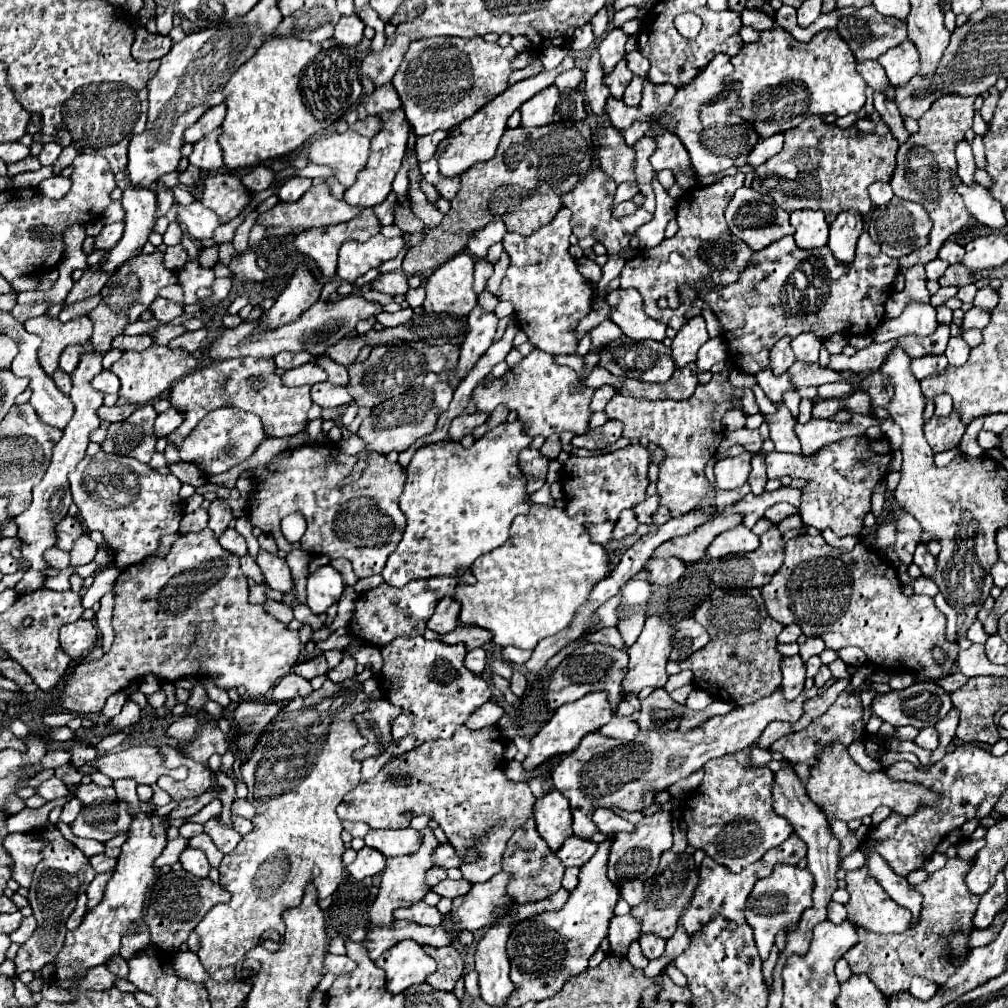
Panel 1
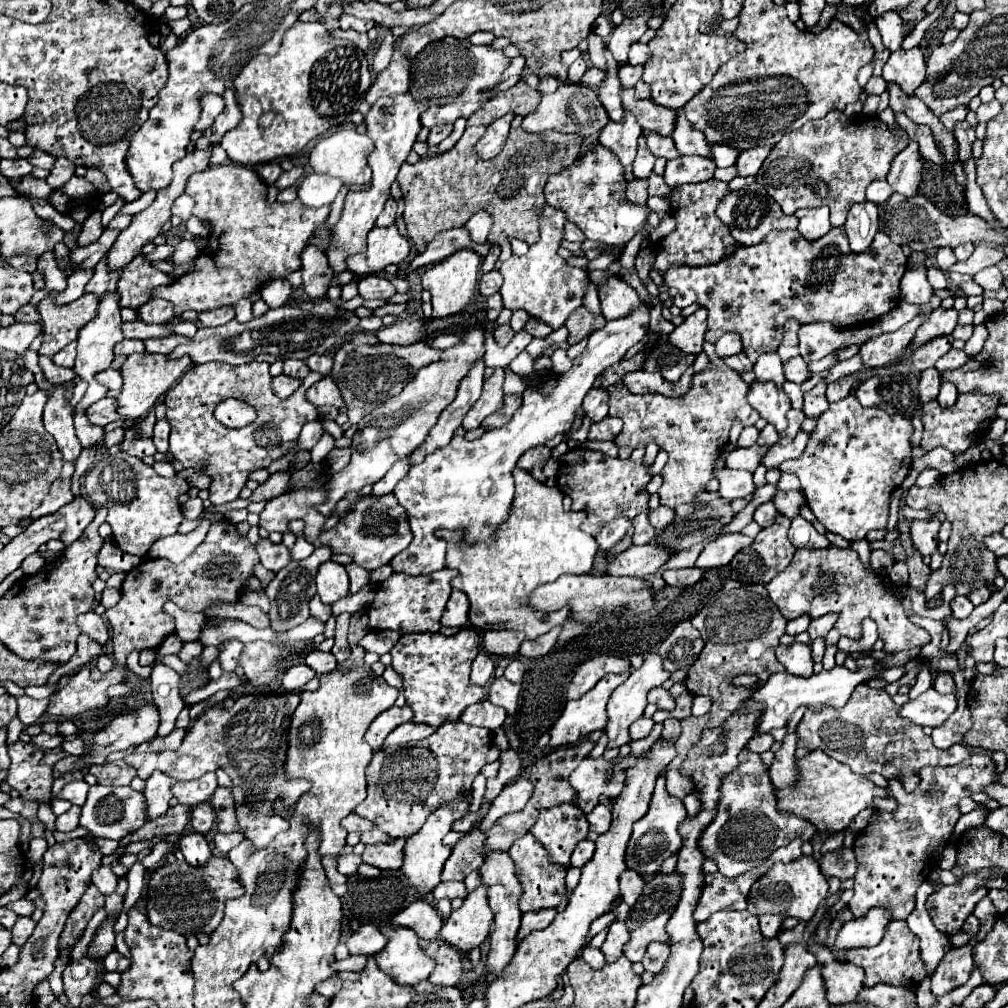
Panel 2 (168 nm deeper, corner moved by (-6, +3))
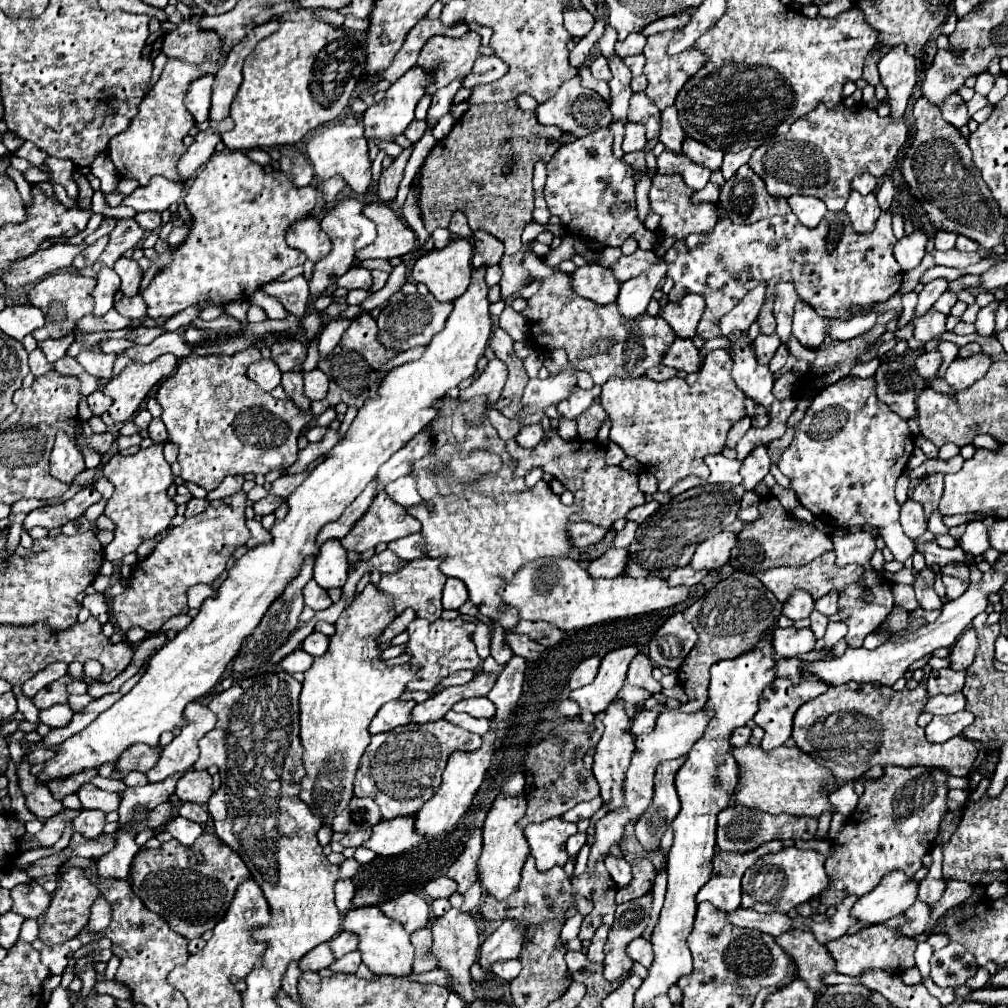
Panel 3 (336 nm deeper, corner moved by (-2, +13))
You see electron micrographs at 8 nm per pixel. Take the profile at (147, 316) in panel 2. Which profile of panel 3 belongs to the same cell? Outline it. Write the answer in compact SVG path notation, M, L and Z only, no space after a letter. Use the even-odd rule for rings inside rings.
M135 295L135 297L123 297L121 301L115 303L115 309L123 317L129 317L133 321L143 321L147 317L147 313L145 313L145 301L139 295Z

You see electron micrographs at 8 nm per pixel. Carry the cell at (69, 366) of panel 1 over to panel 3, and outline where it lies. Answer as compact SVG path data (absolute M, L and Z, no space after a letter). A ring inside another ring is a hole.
M69 333L69 335L65 335L65 337L61 337L61 339L45 339L45 341L37 343L37 345L39 345L39 349L45 353L47 361L49 361L49 363L55 363L57 359L65 357L65 351L67 351L69 345L73 343L73 339L75 339L75 335Z

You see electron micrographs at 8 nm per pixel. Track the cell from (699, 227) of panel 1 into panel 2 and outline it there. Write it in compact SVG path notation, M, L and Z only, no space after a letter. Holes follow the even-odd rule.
M709 179L697 185L681 185L671 195L669 203L673 207L673 217L677 221L677 229L659 241L657 253L655 253L655 265L653 269L659 275L665 275L669 267L673 265L687 265L687 267L701 267L701 265L713 265L719 263L723 257L731 255L739 243L733 239L729 227L717 217L719 203L729 195L729 185L717 179Z

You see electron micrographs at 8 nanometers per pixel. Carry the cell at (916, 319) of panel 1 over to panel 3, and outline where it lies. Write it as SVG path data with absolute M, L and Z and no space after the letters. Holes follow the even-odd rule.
M913 231L911 235L903 235L895 243L893 255L903 271L911 271L921 263L921 259L925 257L925 245L927 245L925 231Z

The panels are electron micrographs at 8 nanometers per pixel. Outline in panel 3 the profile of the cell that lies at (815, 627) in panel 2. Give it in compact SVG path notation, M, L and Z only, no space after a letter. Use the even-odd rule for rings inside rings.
M831 591L825 597L815 601L815 609L821 611L823 615L833 615L833 613L837 613L837 599L839 599L839 593Z

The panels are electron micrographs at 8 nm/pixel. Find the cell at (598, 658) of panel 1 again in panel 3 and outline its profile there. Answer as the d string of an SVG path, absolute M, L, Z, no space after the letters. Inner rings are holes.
M587 657L587 659L581 661L579 667L573 671L571 681L569 681L569 687L571 687L571 689L579 689L579 687L585 687L585 685L593 683L595 677L597 677L597 669L599 669L599 659L597 659L597 657Z

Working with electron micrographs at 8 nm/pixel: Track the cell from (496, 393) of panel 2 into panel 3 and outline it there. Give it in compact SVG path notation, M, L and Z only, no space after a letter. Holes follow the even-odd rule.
M493 359L493 361L489 361L485 371L477 377L477 381L471 387L461 389L459 399L465 401L465 399L471 399L471 397L483 395L483 397L487 397L487 403L493 405L503 391L505 379L507 379L507 365L499 359Z

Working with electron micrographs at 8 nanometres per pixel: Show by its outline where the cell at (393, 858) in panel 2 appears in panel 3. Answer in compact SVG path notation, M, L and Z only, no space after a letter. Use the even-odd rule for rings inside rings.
M403 815L393 821L379 821L373 825L373 835L363 843L363 847L377 855L397 855L415 847L421 837L423 835L415 829L415 815Z

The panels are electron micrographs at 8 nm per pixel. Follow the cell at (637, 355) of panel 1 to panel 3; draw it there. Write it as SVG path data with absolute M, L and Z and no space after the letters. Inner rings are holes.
M675 339L663 363L685 373L695 373L701 367L701 357L691 339Z

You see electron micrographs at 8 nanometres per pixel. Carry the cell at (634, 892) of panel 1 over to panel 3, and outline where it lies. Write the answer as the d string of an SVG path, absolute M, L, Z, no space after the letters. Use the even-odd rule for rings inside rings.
M609 855L605 859L605 867L607 867L609 875L613 877L613 881L617 883L617 887L625 887L631 881L631 865L625 859Z

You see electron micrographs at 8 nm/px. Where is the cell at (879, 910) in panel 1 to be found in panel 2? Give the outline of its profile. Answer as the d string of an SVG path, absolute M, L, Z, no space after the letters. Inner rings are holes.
M977 751L971 753L965 761L957 763L957 765L949 765L949 767L923 767L919 771L919 785L915 791L907 793L901 779L893 777L887 779L889 783L889 791L893 793L893 797L897 799L899 807L893 813L887 811L875 811L869 825L855 833L855 857L857 857L857 873L855 873L855 895L849 901L849 909L855 917L863 917L871 907L883 907L891 919L907 919L915 907L915 891L917 887L929 877L929 873L939 865L941 859L941 849L949 843L949 837L953 833L953 827L957 823L957 819L961 817L959 811L959 801L963 797L971 797L973 793L985 793L985 787L991 783L999 781L999 773L995 767L995 761L991 759L991 755L987 755L985 751Z

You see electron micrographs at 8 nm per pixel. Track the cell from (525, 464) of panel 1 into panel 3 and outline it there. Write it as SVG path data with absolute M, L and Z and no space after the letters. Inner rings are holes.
M527 425L525 429L519 431L519 435L515 437L515 441L521 445L521 447L535 447L543 437L543 429L541 425Z

